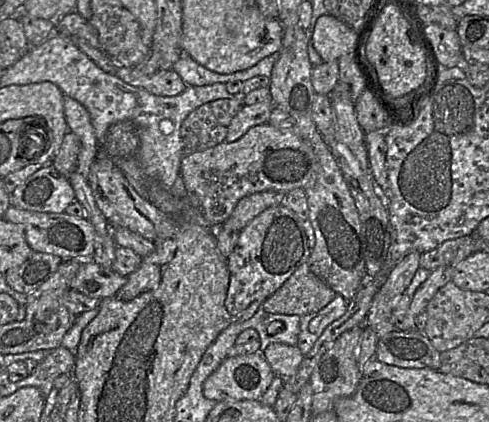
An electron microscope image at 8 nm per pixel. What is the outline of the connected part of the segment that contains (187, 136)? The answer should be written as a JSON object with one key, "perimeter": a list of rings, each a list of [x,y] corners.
{"perimeter":[[[219,99],[192,111],[180,128],[186,149],[201,151],[223,143],[232,119],[245,106],[243,99]]]}

